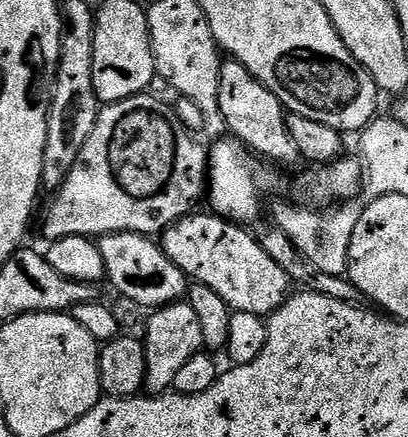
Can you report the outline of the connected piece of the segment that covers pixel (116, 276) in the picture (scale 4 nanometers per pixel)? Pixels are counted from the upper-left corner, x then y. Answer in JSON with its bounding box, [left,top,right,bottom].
[98,231,188,309]

